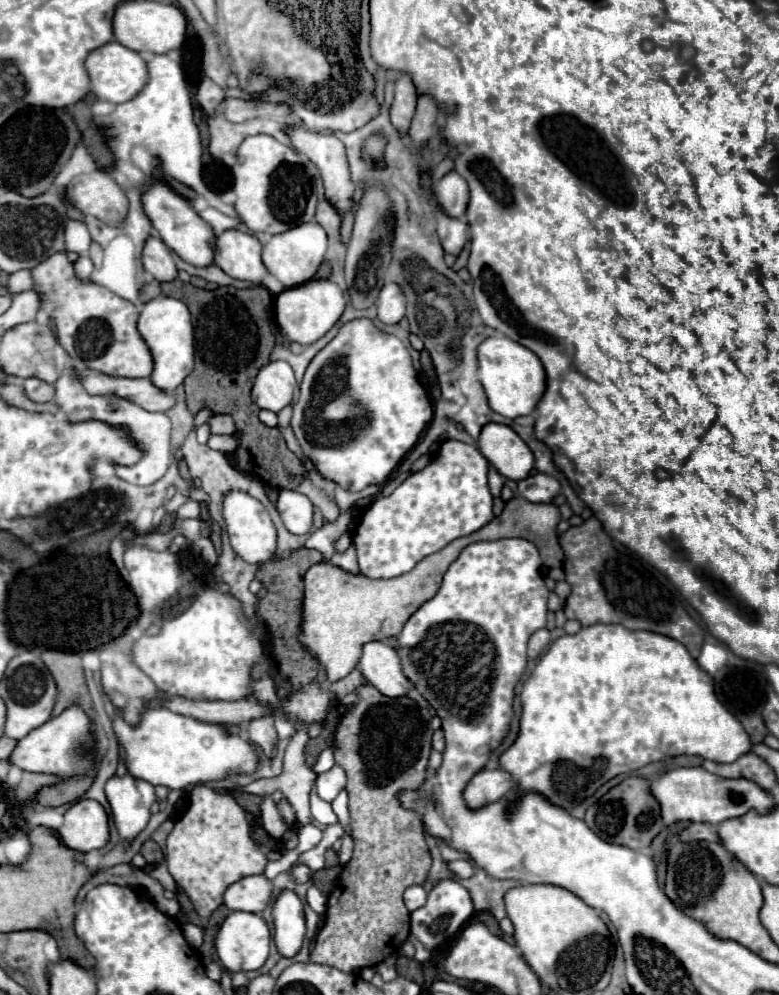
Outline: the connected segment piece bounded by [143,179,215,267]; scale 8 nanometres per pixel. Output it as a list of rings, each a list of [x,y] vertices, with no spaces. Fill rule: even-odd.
[[[153,179],[153,187],[145,191],[143,195],[143,207],[147,217],[151,219],[155,231],[159,233],[161,241],[173,249],[183,261],[195,265],[195,267],[209,267],[213,265],[213,257],[215,257],[215,231],[211,229],[211,225],[207,221],[203,221],[195,209],[191,207],[191,203],[187,199],[183,199],[181,195],[173,193],[165,183],[159,183]]]

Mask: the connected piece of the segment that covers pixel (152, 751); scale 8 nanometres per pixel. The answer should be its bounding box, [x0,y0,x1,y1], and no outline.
[113,707,261,789]

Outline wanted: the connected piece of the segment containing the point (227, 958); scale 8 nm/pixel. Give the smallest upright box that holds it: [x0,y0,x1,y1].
[215,911,271,973]

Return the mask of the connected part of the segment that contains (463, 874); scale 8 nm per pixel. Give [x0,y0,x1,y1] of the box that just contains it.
[447,861,473,879]

